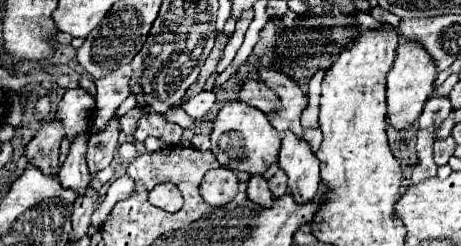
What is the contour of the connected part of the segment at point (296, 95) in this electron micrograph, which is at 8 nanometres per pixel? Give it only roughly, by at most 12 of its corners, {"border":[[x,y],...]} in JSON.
{"border":[[262,68],[260,80],[282,100],[270,116],[276,130],[303,137],[308,96],[284,72]]}

